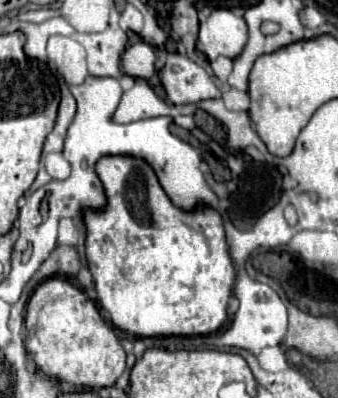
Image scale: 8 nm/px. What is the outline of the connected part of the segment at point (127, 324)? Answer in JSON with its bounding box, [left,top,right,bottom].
[84,156,234,336]

